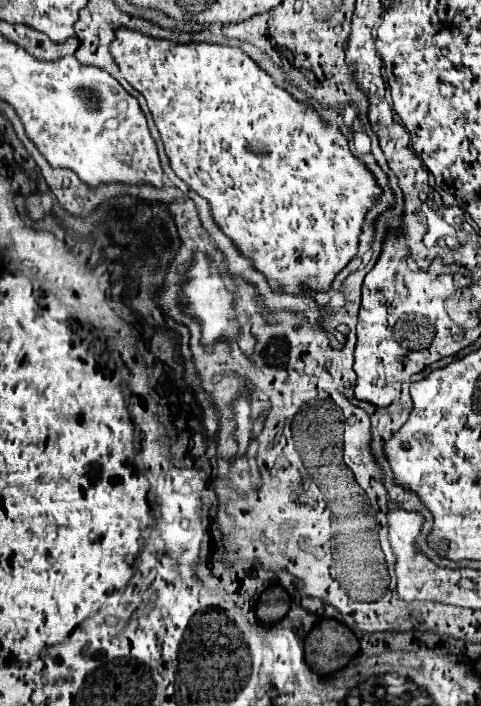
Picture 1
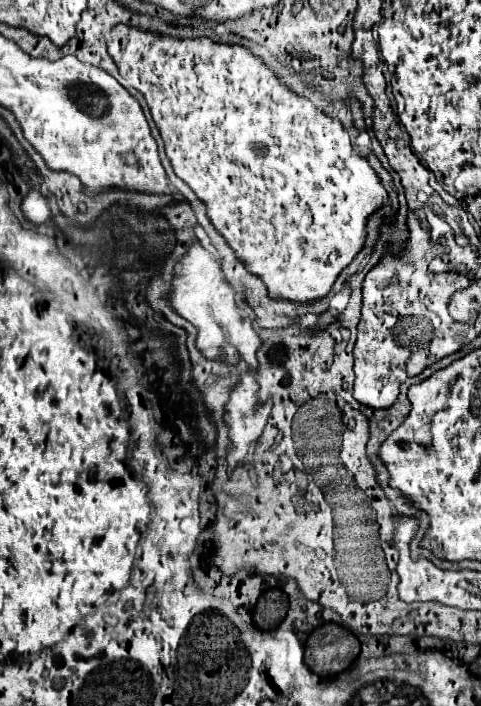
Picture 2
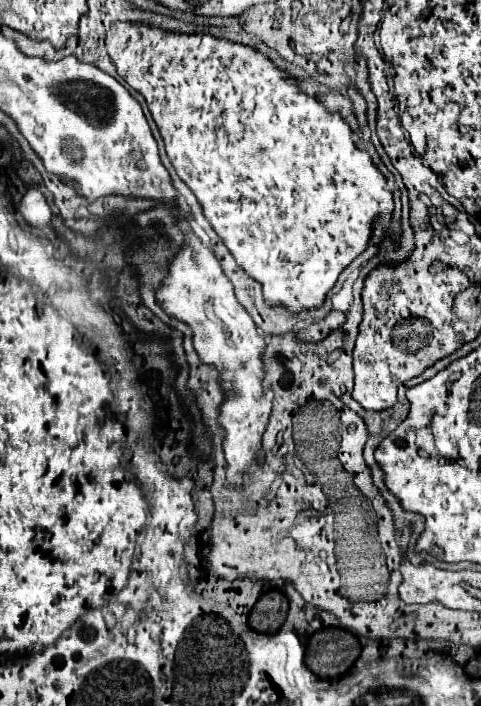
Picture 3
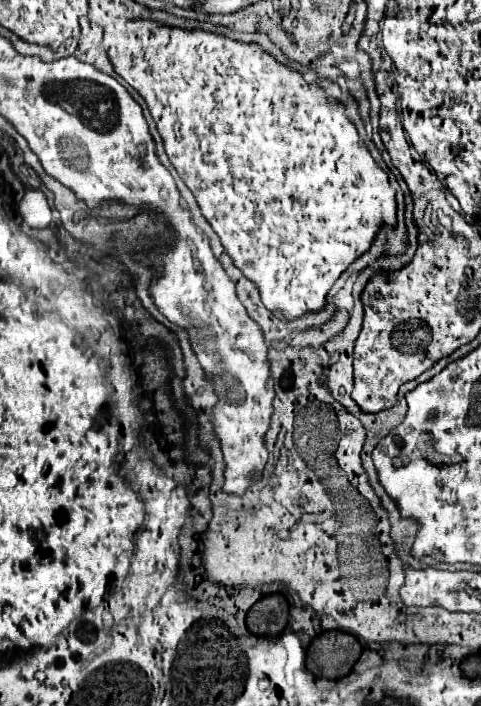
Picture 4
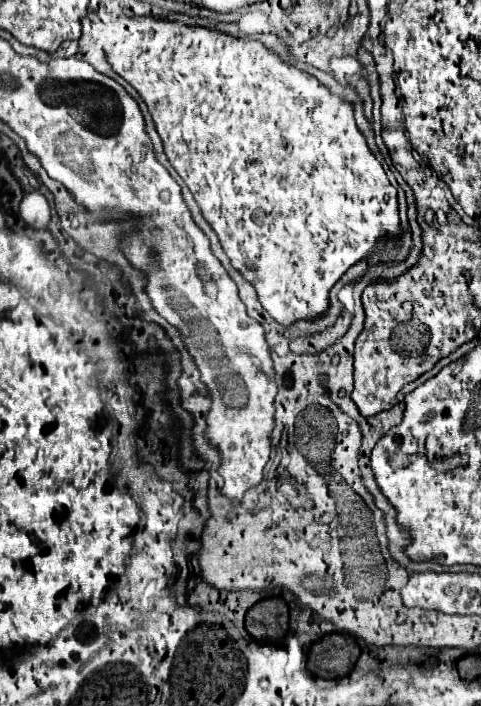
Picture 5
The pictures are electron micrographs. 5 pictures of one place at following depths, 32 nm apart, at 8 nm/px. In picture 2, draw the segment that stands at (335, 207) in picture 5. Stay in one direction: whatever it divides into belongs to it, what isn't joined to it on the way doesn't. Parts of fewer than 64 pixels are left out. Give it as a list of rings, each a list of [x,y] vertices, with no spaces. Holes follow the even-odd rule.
[[[118,24],[112,30],[112,40],[108,42],[108,52],[114,58],[120,76],[138,92],[148,102],[148,108],[152,112],[152,118],[160,130],[160,136],[166,146],[166,156],[172,162],[172,168],[180,180],[184,180],[200,200],[206,202],[208,206],[208,218],[216,226],[216,230],[228,240],[230,248],[236,252],[236,256],[246,262],[248,270],[252,274],[258,274],[266,286],[270,296],[274,298],[290,298],[296,302],[312,302],[324,294],[330,292],[336,276],[356,258],[364,244],[364,224],[366,218],[380,208],[386,202],[386,190],[380,184],[380,178],[376,172],[370,168],[364,156],[356,154],[350,144],[350,134],[342,128],[338,120],[330,120],[324,116],[322,110],[314,108],[310,100],[298,98],[294,92],[290,92],[286,86],[278,82],[272,70],[268,70],[262,60],[252,56],[248,50],[242,46],[228,46],[214,42],[210,38],[194,38],[194,40],[178,40],[178,38],[166,38],[166,36],[156,36],[152,32],[142,32],[138,28],[130,28],[124,24]]]

